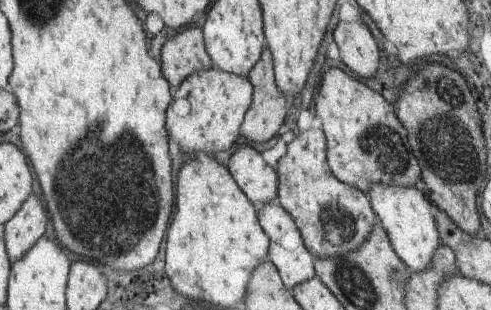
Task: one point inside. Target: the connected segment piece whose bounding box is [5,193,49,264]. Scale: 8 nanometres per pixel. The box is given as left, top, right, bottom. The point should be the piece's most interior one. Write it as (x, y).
(23, 231)

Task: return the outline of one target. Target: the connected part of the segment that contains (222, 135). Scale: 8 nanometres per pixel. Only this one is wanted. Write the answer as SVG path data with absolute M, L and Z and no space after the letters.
M217 66L194 72L174 93L166 120L168 133L177 141L180 150L189 154L229 150L242 134L242 126L253 100L254 84L249 76L222 71Z

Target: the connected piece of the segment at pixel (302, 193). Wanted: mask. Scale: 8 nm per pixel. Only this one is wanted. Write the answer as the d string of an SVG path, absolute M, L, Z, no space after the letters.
M323 128L299 132L288 144L287 154L279 160L277 172L280 180L277 200L295 219L315 258L340 258L349 251L357 251L369 240L377 222L370 197L334 175L328 163L328 140Z

